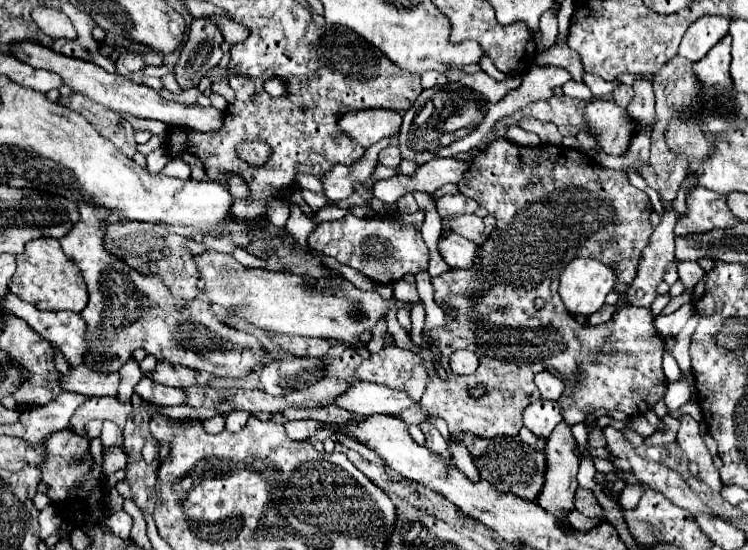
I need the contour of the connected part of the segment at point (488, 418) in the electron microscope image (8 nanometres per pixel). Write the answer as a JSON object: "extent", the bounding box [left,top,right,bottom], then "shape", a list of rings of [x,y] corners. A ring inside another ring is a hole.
{"extent":[419,141,669,439],"shape":[[[495,141],[479,157],[473,159],[471,171],[473,175],[465,183],[459,183],[459,191],[483,205],[489,211],[489,215],[497,219],[497,229],[495,233],[491,233],[489,241],[483,247],[479,247],[481,259],[475,263],[475,267],[449,269],[447,273],[431,279],[435,301],[439,305],[453,307],[459,319],[447,319],[445,327],[431,329],[423,337],[427,343],[433,343],[433,349],[425,349],[419,353],[423,357],[425,367],[433,373],[433,381],[429,383],[421,399],[423,409],[437,417],[443,417],[449,425],[451,437],[455,437],[457,433],[473,433],[481,439],[517,435],[521,429],[523,409],[539,399],[539,391],[533,383],[533,377],[543,369],[555,369],[565,375],[571,375],[577,369],[583,371],[581,385],[567,387],[561,397],[563,419],[569,425],[583,423],[587,415],[599,409],[617,409],[627,413],[629,417],[643,415],[649,409],[653,409],[659,401],[665,399],[669,381],[662,369],[665,341],[657,334],[657,329],[653,325],[653,315],[636,315],[651,314],[651,309],[625,304],[613,315],[613,321],[593,329],[577,323],[571,315],[567,315],[567,309],[559,299],[559,273],[575,257],[593,257],[607,265],[617,263],[617,271],[637,271],[641,251],[647,247],[649,237],[653,233],[653,225],[649,223],[647,193],[633,187],[623,171],[601,167],[599,163],[591,161],[585,153],[563,145],[541,143],[537,147],[519,147],[509,141]],[[529,177],[539,177],[539,181],[531,183]],[[535,297],[545,299],[543,309],[535,309]],[[607,335],[613,341],[617,341],[615,357],[597,355],[597,349]],[[457,349],[469,349],[479,357],[479,367],[473,375],[463,377],[449,369],[449,357]],[[435,355],[439,355],[443,367],[449,373],[447,383],[441,381],[439,375],[433,371]],[[475,385],[483,385],[485,389],[479,401],[471,397],[469,391]]]}

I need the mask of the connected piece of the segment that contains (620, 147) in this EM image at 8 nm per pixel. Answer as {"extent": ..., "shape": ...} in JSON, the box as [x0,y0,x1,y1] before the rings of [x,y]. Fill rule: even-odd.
{"extent":[585,99,633,155],"shape":[[[593,99],[585,107],[585,117],[605,153],[623,155],[627,151],[633,125],[621,107],[607,99]]]}

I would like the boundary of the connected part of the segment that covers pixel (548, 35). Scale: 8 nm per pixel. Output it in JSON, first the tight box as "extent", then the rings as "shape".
{"extent":[539,10,558,48],"shape":[[[552,10],[545,12],[541,16],[539,29],[542,33],[542,44],[547,48],[553,46],[558,35],[558,21]]]}

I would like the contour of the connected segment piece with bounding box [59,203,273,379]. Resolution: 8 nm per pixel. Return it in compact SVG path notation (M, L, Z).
M79 203L79 221L59 239L63 251L81 269L89 291L89 303L81 311L87 323L85 359L89 367L101 373L113 373L129 361L135 349L145 349L147 355L165 363L207 371L217 377L243 379L267 361L273 361L255 335L221 321L205 299L171 295L171 289L157 275L143 275L123 259L113 257L105 247L105 221L109 213L103 207Z

